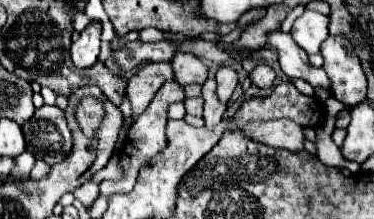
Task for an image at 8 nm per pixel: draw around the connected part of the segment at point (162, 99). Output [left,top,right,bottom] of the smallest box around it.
[99,80,185,194]

